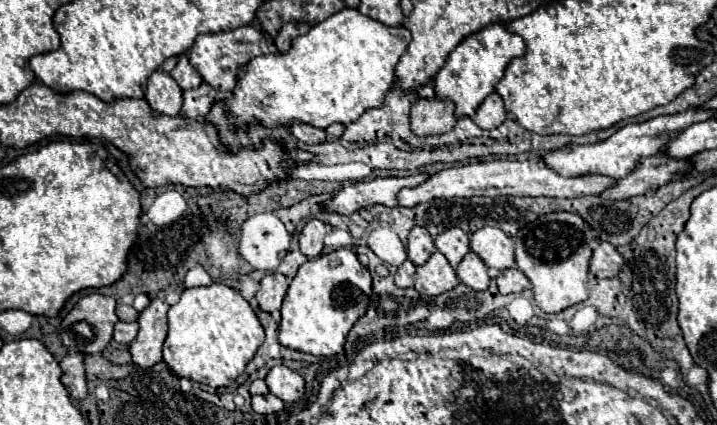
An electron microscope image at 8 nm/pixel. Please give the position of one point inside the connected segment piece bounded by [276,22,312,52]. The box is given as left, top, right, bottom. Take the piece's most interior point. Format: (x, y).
(288, 32)

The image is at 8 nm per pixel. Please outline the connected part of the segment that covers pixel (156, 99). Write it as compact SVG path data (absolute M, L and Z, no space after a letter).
M156 70L148 80L146 102L154 116L178 116L182 106L182 90L170 74Z

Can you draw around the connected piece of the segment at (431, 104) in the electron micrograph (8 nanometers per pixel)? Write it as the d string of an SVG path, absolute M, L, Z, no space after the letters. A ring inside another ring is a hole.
M416 100L410 110L410 126L416 136L436 136L456 124L454 106L446 100Z

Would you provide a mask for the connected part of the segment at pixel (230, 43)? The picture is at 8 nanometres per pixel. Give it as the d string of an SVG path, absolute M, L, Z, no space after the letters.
M242 26L242 28L230 30L230 32L222 32L222 34L198 36L198 40L188 50L186 56L188 56L188 62L192 64L192 68L200 74L202 82L206 82L214 90L226 94L226 92L234 90L236 76L242 74L240 66L262 54L268 54L268 42L266 42L264 34L252 26Z

